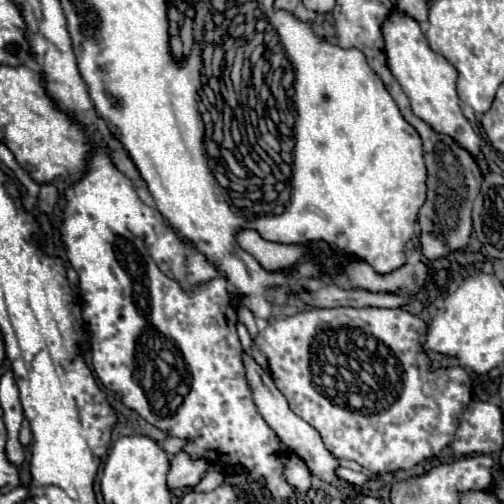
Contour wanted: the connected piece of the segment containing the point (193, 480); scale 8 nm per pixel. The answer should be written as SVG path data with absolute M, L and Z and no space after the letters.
M181 452L173 456L173 468L169 470L167 484L171 490L175 488L195 488L203 476L207 474L207 468L211 464L203 458L191 458L187 452Z

